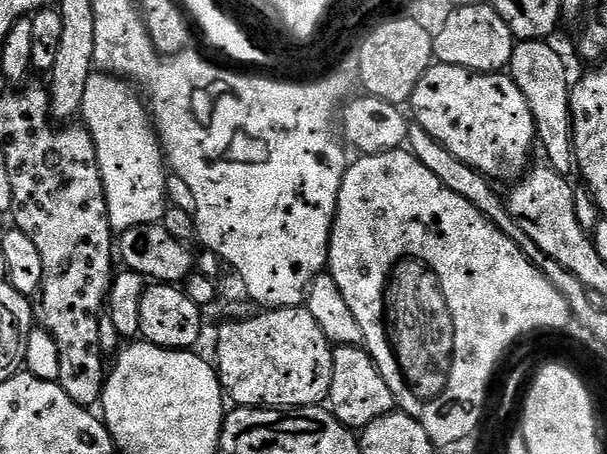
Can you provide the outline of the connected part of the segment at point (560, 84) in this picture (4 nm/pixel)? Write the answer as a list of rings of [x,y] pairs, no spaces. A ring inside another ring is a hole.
[[[522,40],[512,52],[508,67],[510,78],[524,92],[528,108],[532,108],[534,133],[537,145],[546,153],[545,161],[557,174],[573,175],[576,170],[574,161],[574,122],[570,118],[570,91],[572,77],[566,71],[566,62],[550,47],[546,40]]]

